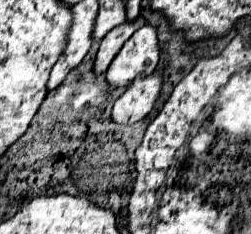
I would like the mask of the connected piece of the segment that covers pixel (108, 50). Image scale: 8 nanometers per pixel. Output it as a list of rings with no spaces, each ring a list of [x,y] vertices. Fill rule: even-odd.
[[[137,16],[137,20],[131,20],[131,22],[125,22],[117,28],[113,28],[99,44],[99,52],[97,52],[97,58],[95,58],[95,72],[101,74],[109,68],[111,60],[117,56],[117,52],[121,50],[121,46],[129,40],[129,36],[139,30],[141,26],[145,24],[145,18],[143,16]]]

